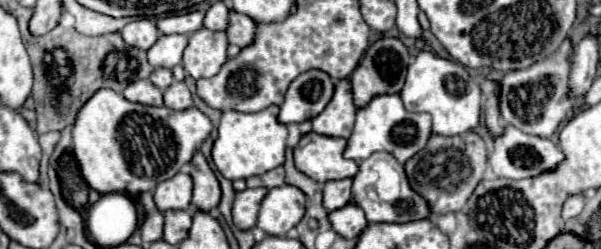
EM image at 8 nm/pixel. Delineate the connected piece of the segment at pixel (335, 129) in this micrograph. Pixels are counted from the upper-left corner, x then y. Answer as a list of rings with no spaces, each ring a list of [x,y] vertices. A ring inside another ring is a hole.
[[[343,78],[335,84],[335,92],[327,108],[311,120],[313,130],[323,136],[349,138],[351,128],[355,124],[355,112],[357,112],[357,106],[351,96],[351,82]]]

